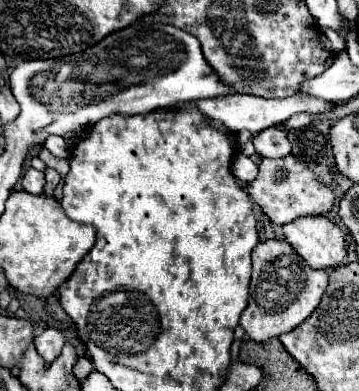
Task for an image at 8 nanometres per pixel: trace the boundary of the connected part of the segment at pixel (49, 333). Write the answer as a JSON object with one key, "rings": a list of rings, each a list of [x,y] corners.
{"rings":[[[47,328],[43,330],[41,336],[35,338],[35,348],[45,362],[53,362],[59,356],[63,344],[65,344],[65,338],[57,328]]]}

